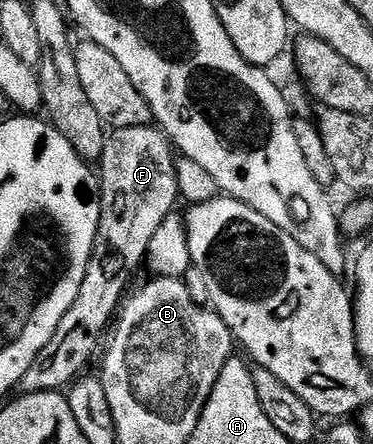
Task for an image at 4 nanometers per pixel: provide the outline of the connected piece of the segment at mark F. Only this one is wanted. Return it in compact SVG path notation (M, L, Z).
M153 124L113 130L107 136L102 152L100 188L100 223L92 259L88 263L88 275L84 275L76 303L72 303L68 315L60 319L56 335L52 335L48 347L44 347L38 360L28 367L20 386L23 394L65 390L87 372L86 364L93 359L94 352L95 357L99 352L108 326L115 320L131 288L134 272L147 260L152 239L156 231L160 231L160 223L175 212L177 205L174 204L180 201L178 161L169 137Z

